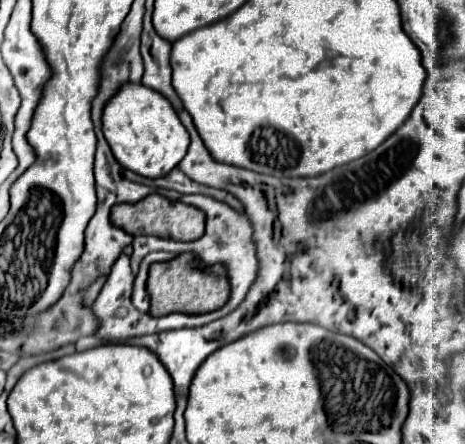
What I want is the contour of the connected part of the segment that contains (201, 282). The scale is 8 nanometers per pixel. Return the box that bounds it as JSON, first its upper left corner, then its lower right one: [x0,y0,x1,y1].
[147,253,229,317]

